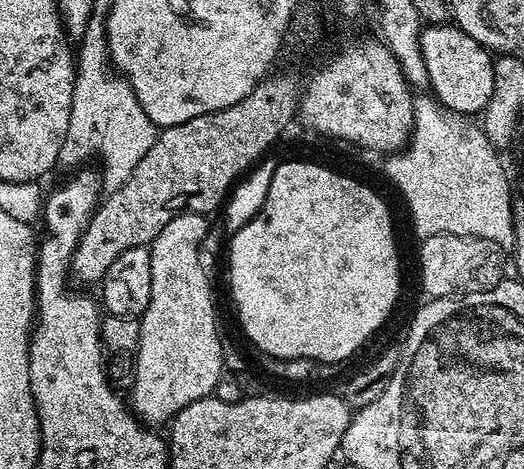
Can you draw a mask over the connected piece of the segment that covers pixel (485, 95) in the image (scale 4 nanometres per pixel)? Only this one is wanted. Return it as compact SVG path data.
M454 24L428 25L420 33L419 43L427 69L429 90L432 90L430 93L439 105L456 115L482 115L489 104L489 96L493 96L495 63L492 51Z

